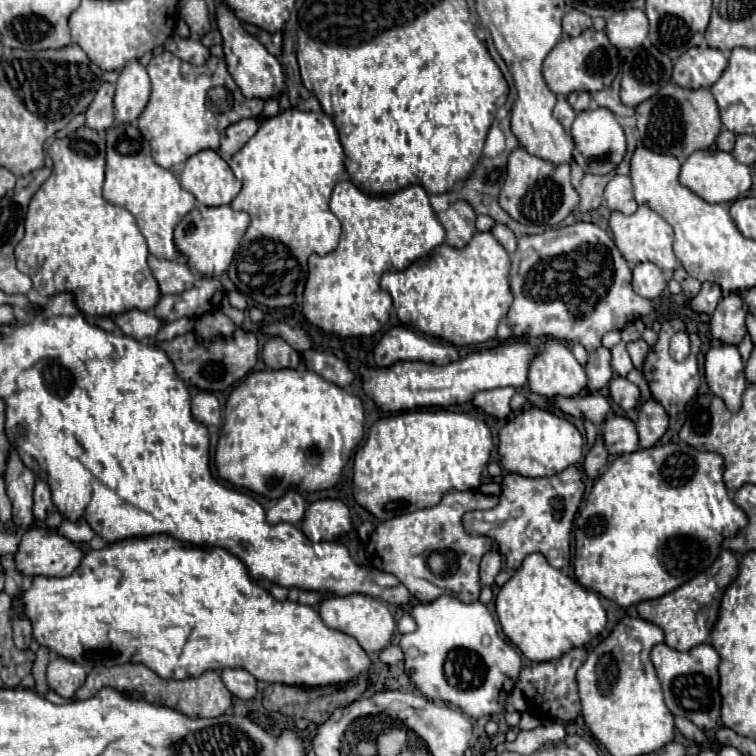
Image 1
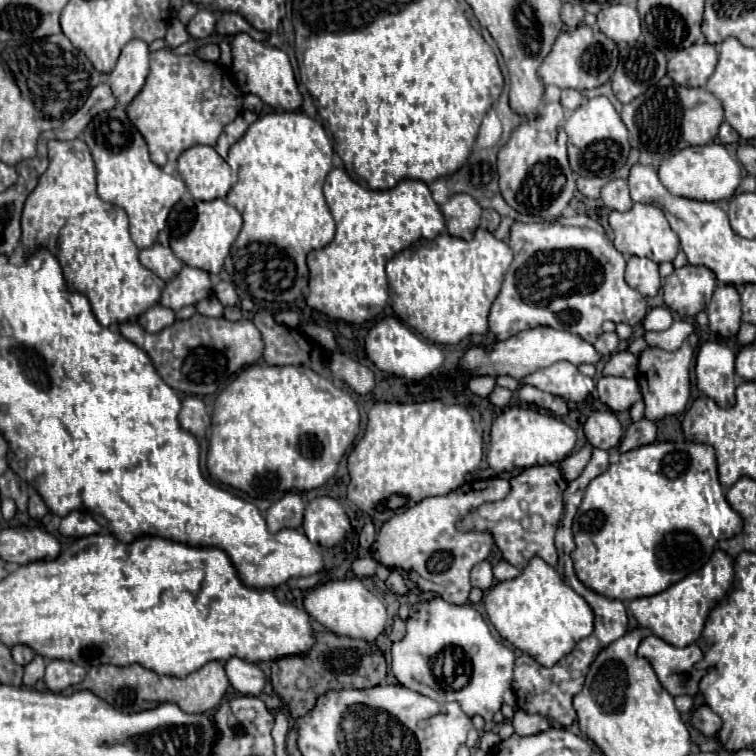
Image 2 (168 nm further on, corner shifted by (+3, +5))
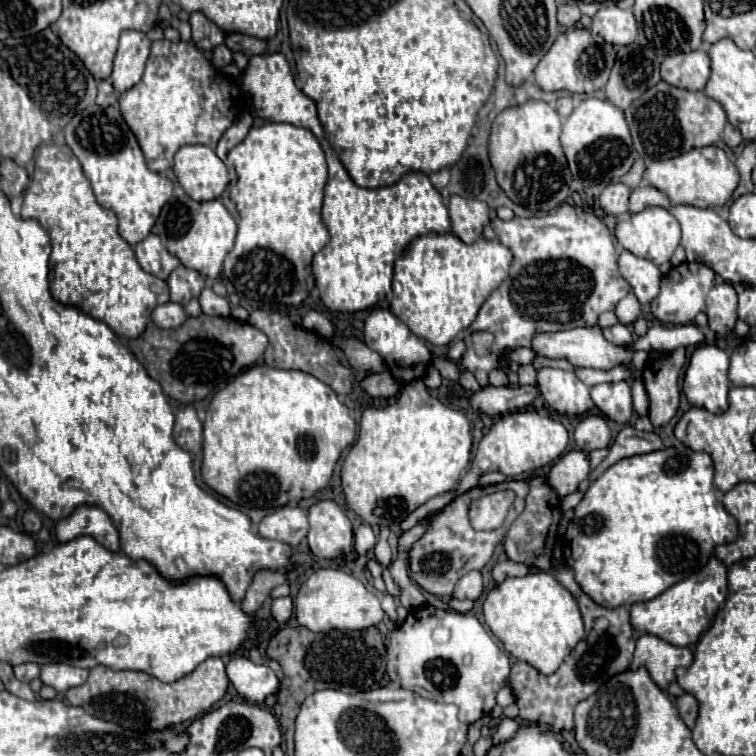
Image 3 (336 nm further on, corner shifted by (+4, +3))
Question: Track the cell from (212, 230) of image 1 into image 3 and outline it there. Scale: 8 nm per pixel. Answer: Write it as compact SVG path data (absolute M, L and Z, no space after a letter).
M175 194L161 212L159 226L167 228L167 250L181 260L183 266L197 270L201 276L215 280L229 250L233 248L237 224L221 200L195 202L185 194Z

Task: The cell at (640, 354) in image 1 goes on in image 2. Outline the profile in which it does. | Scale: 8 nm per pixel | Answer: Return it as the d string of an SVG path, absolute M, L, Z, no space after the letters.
M624 350L624 352L616 352L606 360L604 366L604 376L624 376L624 378L634 378L636 376L636 368L638 368L638 358Z

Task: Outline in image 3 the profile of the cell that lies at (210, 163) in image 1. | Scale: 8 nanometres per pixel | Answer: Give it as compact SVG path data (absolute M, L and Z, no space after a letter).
M195 144L195 146L183 146L181 150L177 150L175 154L175 164L173 164L173 172L177 176L177 182L181 184L181 188L185 190L185 194L197 202L203 200L215 200L223 194L223 190L229 184L229 176L227 176L227 166L217 158L215 150L203 144Z

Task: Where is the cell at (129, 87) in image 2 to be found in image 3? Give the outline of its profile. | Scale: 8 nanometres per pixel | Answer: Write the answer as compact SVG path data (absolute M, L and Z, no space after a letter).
M123 30L111 74L111 82L117 92L125 92L141 80L149 50L151 40L147 38L147 34L139 30Z

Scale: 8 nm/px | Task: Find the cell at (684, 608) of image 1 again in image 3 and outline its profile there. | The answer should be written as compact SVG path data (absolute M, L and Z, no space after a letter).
M715 556L703 570L683 582L673 584L669 590L649 602L631 606L631 624L635 630L663 638L673 646L697 644L699 636L709 628L715 612L727 598L727 568Z

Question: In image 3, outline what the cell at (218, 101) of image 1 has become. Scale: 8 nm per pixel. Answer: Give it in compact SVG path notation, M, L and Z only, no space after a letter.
M153 42L143 78L119 96L119 106L153 172L171 168L173 156L181 146L205 144L215 148L235 118L229 80L211 68L193 42Z

